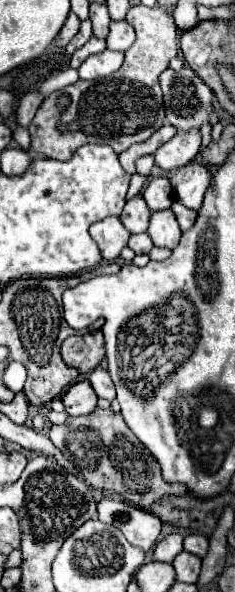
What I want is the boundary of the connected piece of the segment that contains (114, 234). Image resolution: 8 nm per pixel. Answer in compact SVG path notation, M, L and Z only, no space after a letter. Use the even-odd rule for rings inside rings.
M107 217L103 221L93 223L89 233L97 241L103 259L109 263L119 259L121 251L127 247L127 241L131 237L131 233L123 227L119 217Z

